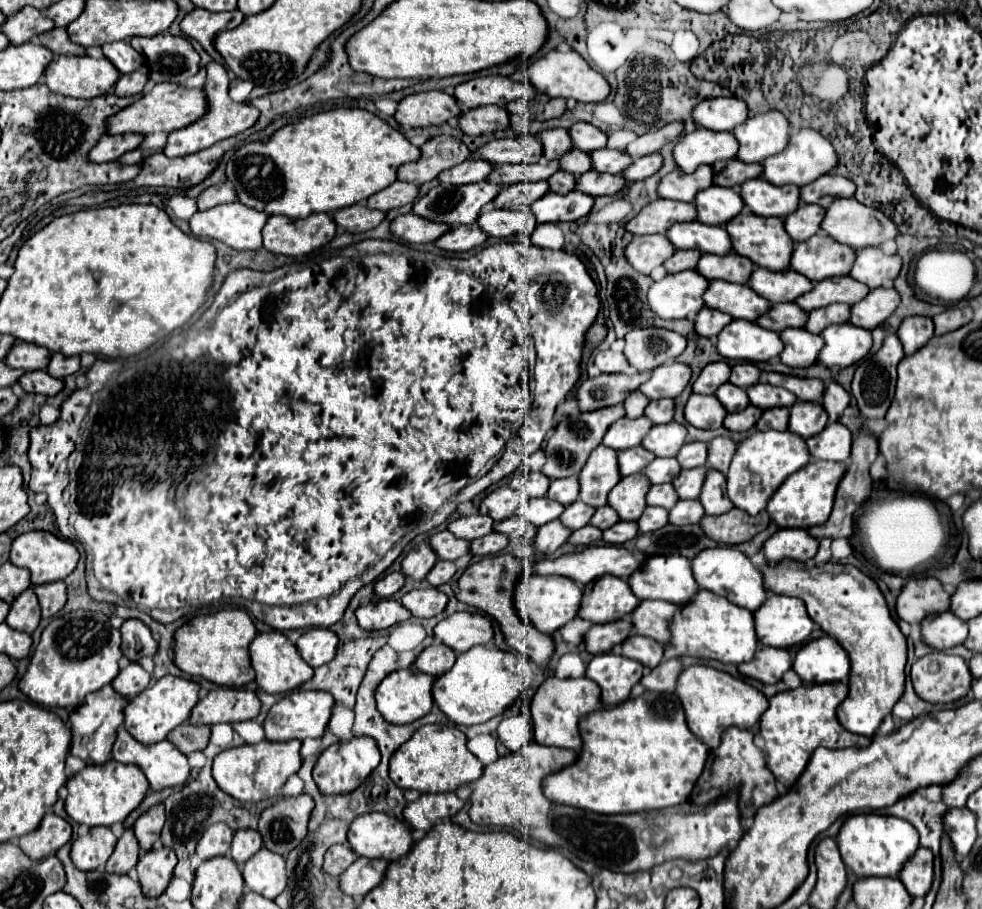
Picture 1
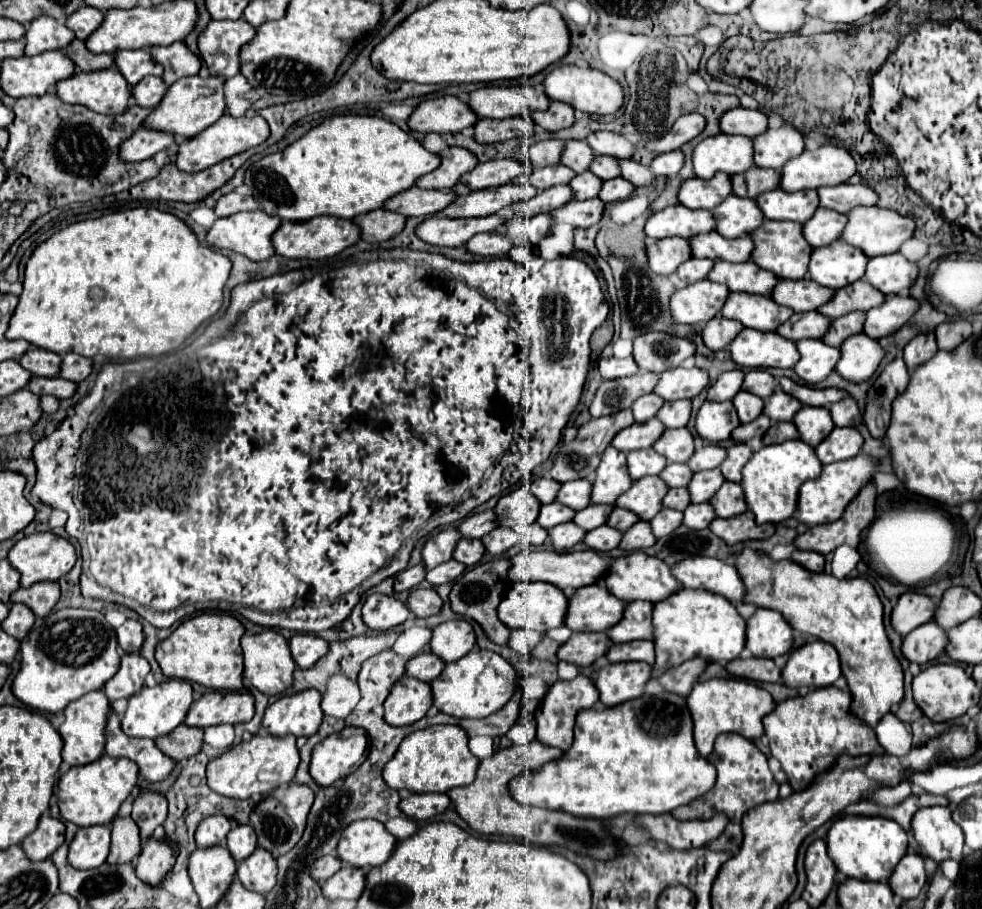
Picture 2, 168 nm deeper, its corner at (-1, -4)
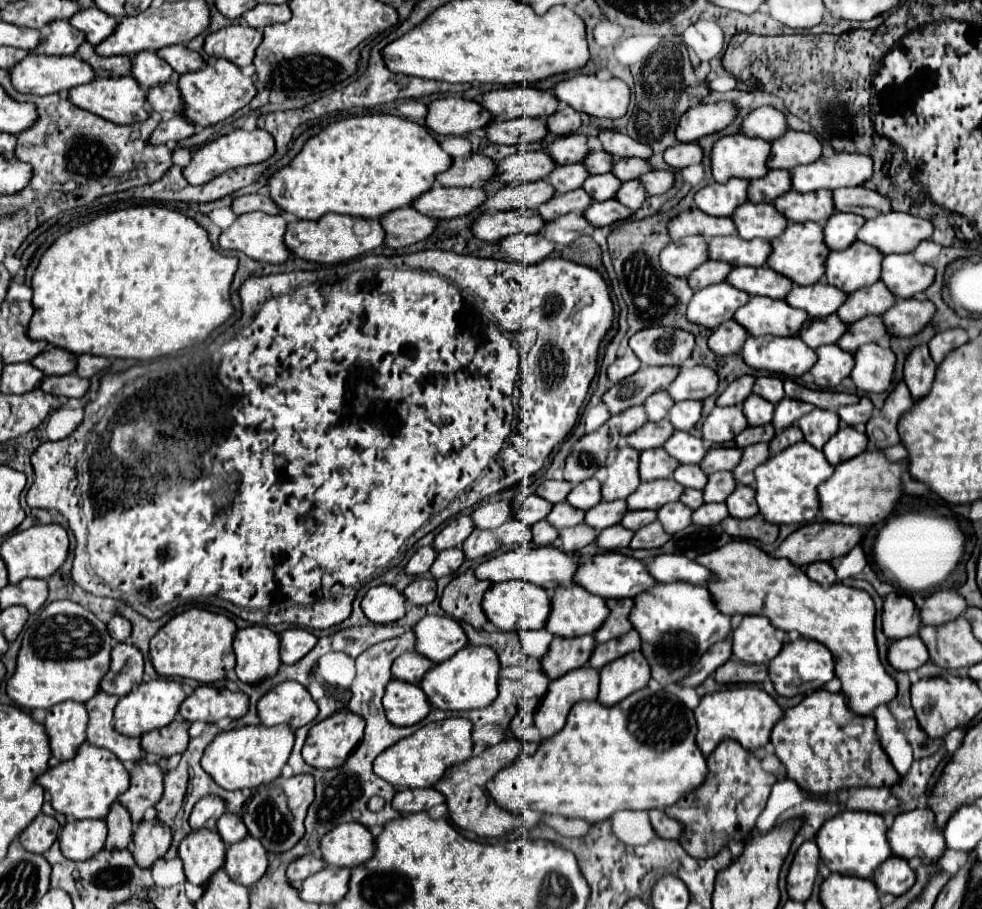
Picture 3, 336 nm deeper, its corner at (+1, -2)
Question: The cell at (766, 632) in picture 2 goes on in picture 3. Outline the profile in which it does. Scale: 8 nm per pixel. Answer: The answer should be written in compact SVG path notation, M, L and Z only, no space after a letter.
M745 616L733 632L733 654L743 664L769 662L779 654L781 646L775 638L775 628L761 616Z

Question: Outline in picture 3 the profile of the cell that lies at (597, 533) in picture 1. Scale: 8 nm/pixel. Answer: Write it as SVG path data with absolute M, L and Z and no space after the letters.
M615 524L615 526L609 526L609 528L599 532L597 546L601 546L603 550L623 550L629 546L633 534L635 532L623 528L621 524Z

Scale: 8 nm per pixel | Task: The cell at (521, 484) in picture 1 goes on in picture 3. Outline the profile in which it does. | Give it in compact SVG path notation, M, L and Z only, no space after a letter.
M545 480L537 488L537 496L549 500L551 504L559 504L559 502L563 502L567 498L571 488L573 488L573 484L565 482L565 480Z

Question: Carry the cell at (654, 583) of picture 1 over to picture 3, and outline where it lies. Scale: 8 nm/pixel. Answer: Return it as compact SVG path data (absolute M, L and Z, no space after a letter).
M605 552L605 554L595 554L587 558L577 566L573 582L601 598L635 598L639 592L645 592L655 584L655 580L647 574L645 564L641 560L623 556L619 552Z

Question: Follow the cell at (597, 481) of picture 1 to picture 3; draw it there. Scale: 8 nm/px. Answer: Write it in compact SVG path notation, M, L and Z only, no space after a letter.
M623 446L619 448L615 462L607 466L607 480L603 482L603 500L627 498L637 490L639 484L639 450Z

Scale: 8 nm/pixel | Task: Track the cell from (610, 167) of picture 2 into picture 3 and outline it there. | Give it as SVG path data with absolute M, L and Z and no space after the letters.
M621 158L615 162L615 168L613 168L613 174L619 176L619 180L627 182L627 180L633 180L633 178L639 178L647 172L651 172L651 164L649 160L643 160L643 158Z

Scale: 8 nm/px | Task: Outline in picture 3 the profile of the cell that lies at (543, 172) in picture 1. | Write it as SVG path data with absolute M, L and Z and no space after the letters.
M571 164L571 166L559 166L555 168L549 176L547 176L547 182L559 192L569 192L569 190L575 190L575 188L581 188L583 182L587 180L589 172L583 164Z

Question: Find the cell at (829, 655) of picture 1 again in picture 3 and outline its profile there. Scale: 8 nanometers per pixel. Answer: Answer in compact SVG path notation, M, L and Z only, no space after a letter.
M799 638L795 642L783 644L779 656L775 656L775 660L769 662L769 678L775 686L775 692L779 696L785 696L785 698L791 698L793 694L799 694L799 692L805 692L805 690L807 692L819 690L833 676L835 674L833 674L833 656L831 656L831 652L823 644L819 644L815 640L809 640L809 638Z

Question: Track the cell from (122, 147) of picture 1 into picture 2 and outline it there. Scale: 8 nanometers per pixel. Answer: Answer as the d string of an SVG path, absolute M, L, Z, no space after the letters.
M139 128L131 138L121 142L121 160L125 160L125 162L147 160L155 152L171 146L173 142L175 142L175 138L171 134Z

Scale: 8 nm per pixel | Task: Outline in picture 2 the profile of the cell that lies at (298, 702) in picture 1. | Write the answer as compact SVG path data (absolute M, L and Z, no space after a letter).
M303 690L301 694L283 696L273 702L263 716L263 728L273 736L313 736L323 722L321 694L317 690Z

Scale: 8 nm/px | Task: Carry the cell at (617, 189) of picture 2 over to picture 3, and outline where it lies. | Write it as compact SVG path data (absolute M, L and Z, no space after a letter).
M639 180L623 182L623 188L619 188L619 196L617 196L617 200L631 210L639 210L645 198L647 198L647 192Z

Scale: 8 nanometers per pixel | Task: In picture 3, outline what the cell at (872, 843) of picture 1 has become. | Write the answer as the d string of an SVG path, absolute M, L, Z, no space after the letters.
M845 810L831 820L827 820L817 836L815 842L821 852L821 862L837 874L849 874L857 878L871 878L873 870L891 856L891 848L887 844L887 826L881 814L863 812L863 810Z

